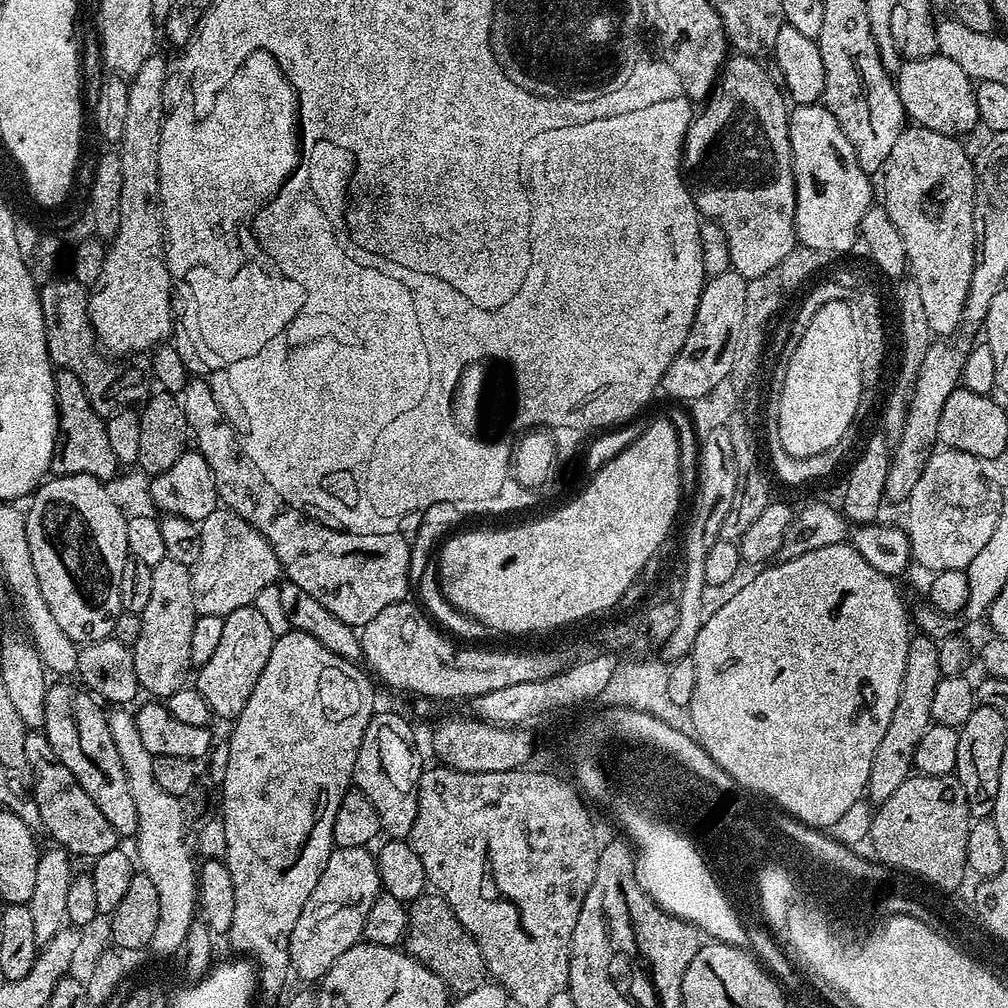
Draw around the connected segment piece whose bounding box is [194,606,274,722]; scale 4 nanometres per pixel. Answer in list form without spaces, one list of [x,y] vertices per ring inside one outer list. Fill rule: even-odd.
[[[254,606],[239,608],[224,617],[222,639],[218,642],[214,655],[210,657],[210,662],[199,665],[194,676],[194,686],[200,691],[202,698],[206,698],[206,706],[210,706],[213,717],[220,719],[221,716],[227,722],[232,722],[238,714],[242,714],[242,709],[270,658],[273,639],[269,624]]]

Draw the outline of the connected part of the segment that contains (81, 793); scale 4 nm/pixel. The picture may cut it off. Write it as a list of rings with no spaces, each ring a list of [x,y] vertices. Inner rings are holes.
[[[36,730],[29,735],[28,761],[32,767],[34,789],[36,788],[34,799],[40,808],[42,828],[52,835],[53,845],[65,848],[73,858],[95,858],[118,847],[116,828],[106,822],[106,817],[102,815],[102,810],[98,810],[98,806],[94,806],[90,794],[86,794],[82,786],[78,786],[74,774],[70,774],[70,770],[62,766],[58,754],[54,754],[43,731]]]

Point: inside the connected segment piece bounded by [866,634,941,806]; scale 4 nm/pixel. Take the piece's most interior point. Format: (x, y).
(893, 763)

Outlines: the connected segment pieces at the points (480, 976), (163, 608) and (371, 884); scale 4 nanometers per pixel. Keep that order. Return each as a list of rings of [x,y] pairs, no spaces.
[[[423,894],[407,905],[408,934],[403,947],[422,966],[426,966],[456,994],[478,990],[489,979],[488,967],[478,950],[476,940],[458,922],[454,910],[439,894]]]
[[[171,558],[158,562],[158,566],[152,568],[151,586],[146,610],[138,613],[142,631],[138,633],[138,642],[131,648],[134,674],[138,674],[141,689],[152,695],[149,697],[166,698],[186,687],[194,668],[190,658],[190,633],[194,630],[197,614],[191,567]]]
[[[333,847],[322,878],[310,890],[310,898],[306,898],[306,906],[302,906],[302,914],[298,914],[298,923],[290,934],[290,958],[295,975],[319,982],[341,954],[361,943],[366,914],[370,914],[370,906],[374,906],[382,891],[376,859],[368,848]]]

